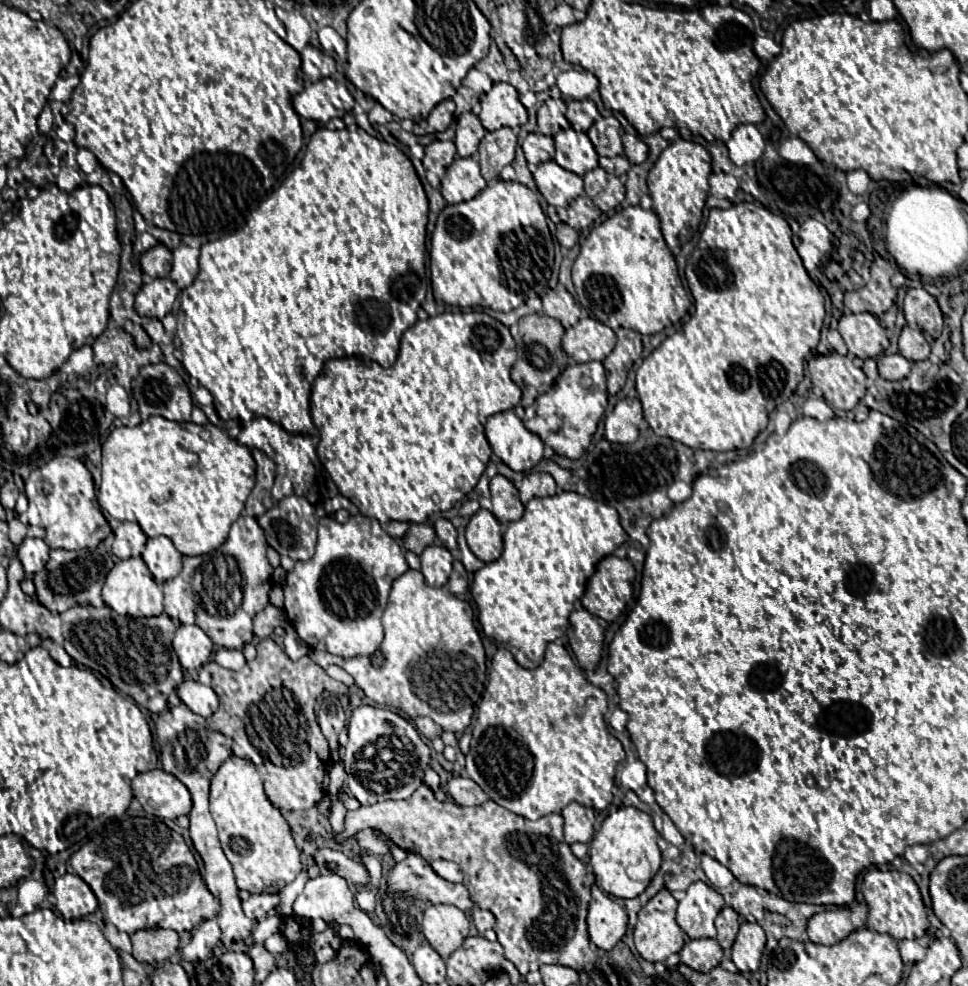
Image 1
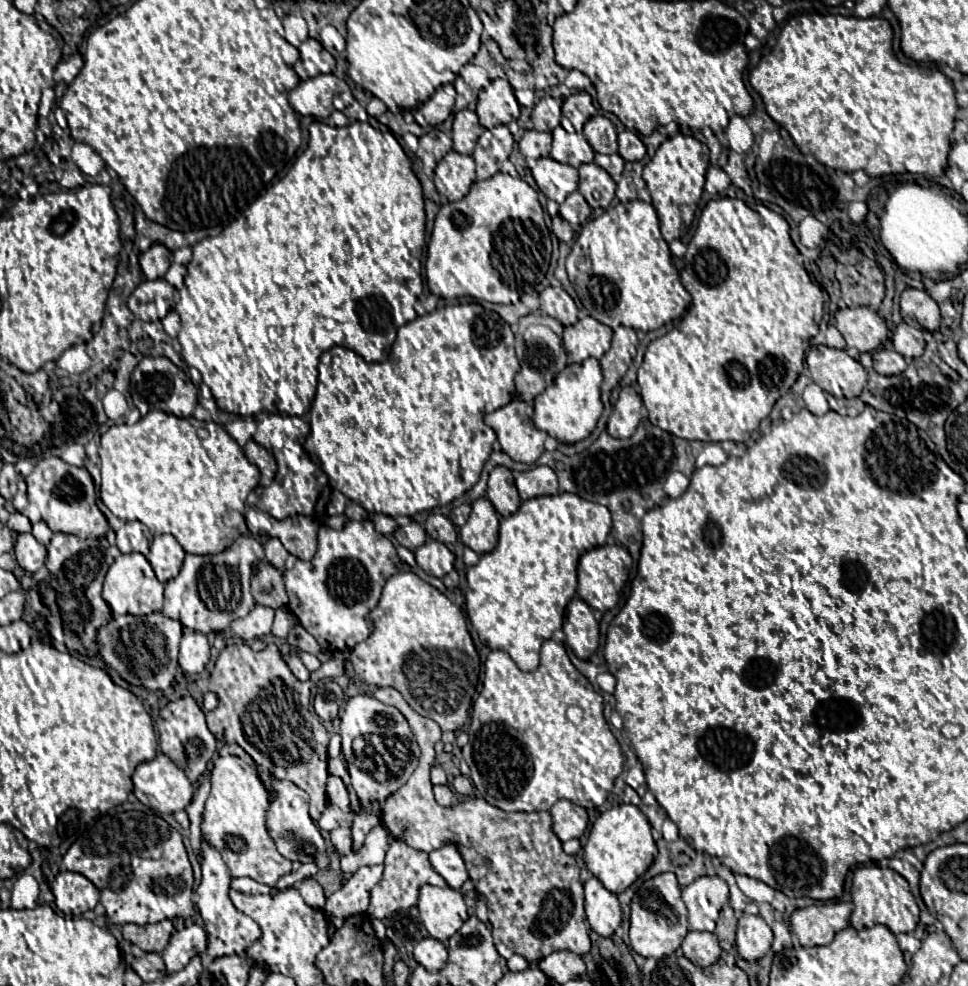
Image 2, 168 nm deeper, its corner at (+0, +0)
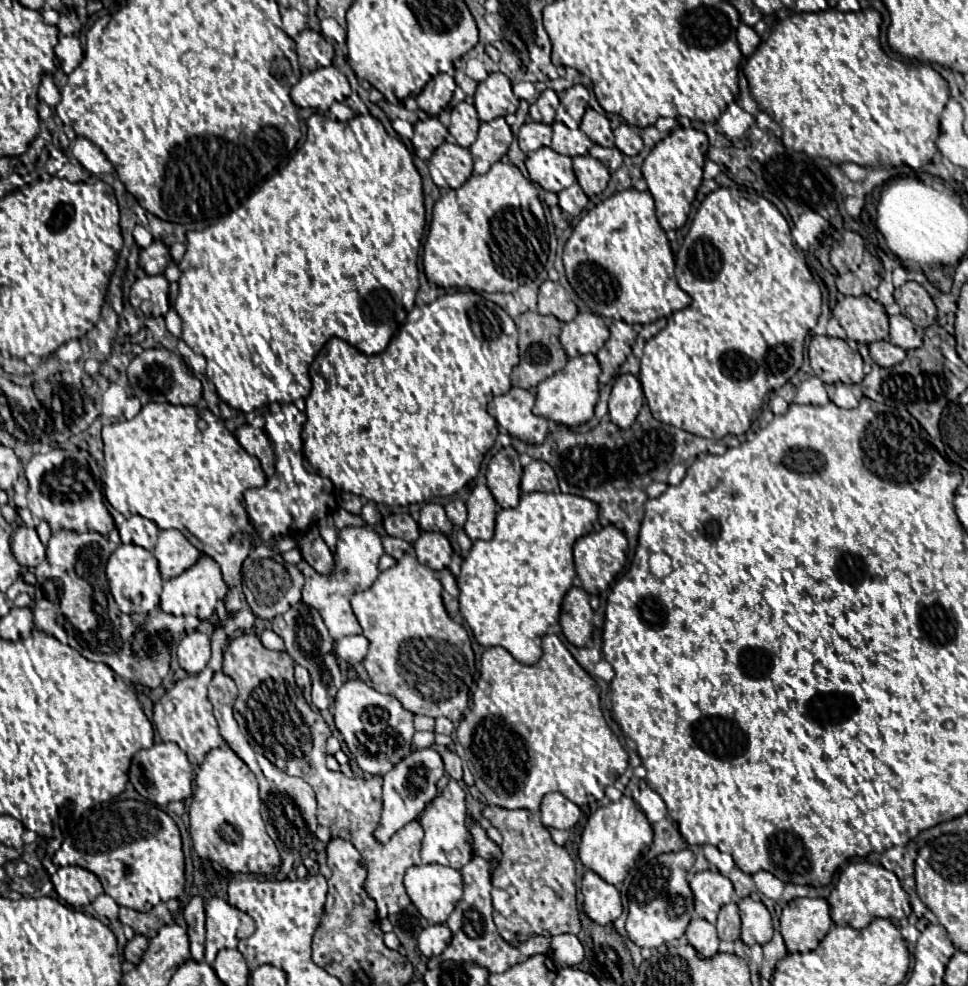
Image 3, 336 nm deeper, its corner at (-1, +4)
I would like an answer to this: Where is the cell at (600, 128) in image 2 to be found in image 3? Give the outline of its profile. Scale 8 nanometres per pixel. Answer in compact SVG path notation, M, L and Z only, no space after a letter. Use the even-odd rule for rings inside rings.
M592 107L586 109L582 121L580 121L580 129L596 143L602 147L614 147L614 135L612 135L612 127L610 121L606 119L606 115L596 113Z

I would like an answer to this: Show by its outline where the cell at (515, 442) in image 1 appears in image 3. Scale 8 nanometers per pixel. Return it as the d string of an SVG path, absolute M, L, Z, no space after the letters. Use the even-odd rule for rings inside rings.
M512 387L508 393L498 395L488 403L488 413L510 435L518 439L528 439L528 443L542 443L548 435L548 419L534 415L532 407L534 393Z

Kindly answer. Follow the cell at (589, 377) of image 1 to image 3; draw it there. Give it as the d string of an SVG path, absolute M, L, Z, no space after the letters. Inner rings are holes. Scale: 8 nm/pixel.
M578 355L574 359L568 359L562 371L538 383L534 413L566 427L576 427L586 423L594 415L594 405L598 401L598 375L600 375L600 365L594 355Z

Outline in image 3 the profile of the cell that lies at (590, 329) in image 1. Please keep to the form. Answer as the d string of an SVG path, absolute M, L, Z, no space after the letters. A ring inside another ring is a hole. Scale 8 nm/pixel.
M578 313L572 321L562 325L560 343L568 357L586 355L586 353L598 353L606 339L610 337L608 327L604 325L602 317L596 313Z

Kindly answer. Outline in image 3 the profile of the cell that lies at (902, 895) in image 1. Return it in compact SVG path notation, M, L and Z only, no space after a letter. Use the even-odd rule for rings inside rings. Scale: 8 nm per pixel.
M852 861L840 871L838 883L828 895L828 903L832 921L836 925L850 925L854 929L864 929L874 917L894 917L900 921L912 913L908 895L902 889L898 877L882 865L868 861Z

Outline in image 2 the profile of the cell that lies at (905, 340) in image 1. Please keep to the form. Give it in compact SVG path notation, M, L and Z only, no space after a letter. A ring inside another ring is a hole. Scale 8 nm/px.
M901 323L893 335L893 347L897 353L905 355L905 359L915 359L915 357L923 355L925 341L923 341L919 329L915 329L907 323Z

